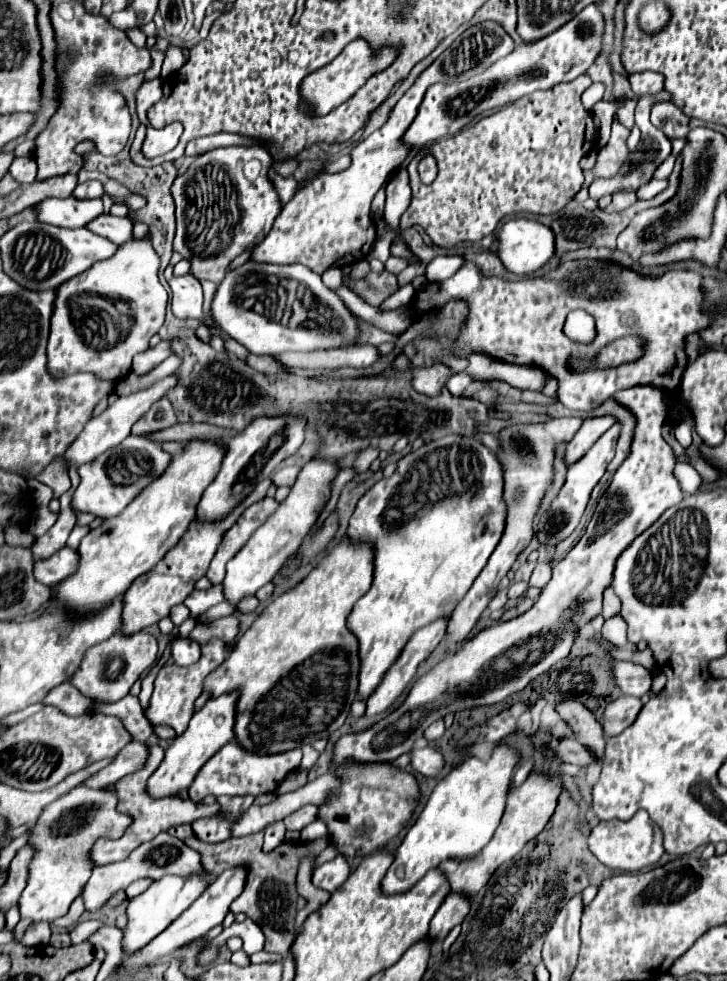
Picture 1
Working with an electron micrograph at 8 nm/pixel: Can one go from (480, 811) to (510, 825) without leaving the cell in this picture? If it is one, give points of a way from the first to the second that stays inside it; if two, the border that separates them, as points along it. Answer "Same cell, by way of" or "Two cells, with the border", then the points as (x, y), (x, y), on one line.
Two cells, with the border (453, 859), (459, 860), (459, 862), (466, 862), (484, 850), (484, 847), (492, 840), (500, 824), (505, 811), (507, 794), (512, 788)

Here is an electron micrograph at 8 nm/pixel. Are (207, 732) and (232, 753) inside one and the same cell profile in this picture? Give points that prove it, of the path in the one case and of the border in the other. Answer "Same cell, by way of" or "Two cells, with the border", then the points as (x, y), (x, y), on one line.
Two cells, with the border (188, 789), (194, 783), (196, 775), (202, 770), (206, 761), (220, 751), (224, 745), (234, 741)

